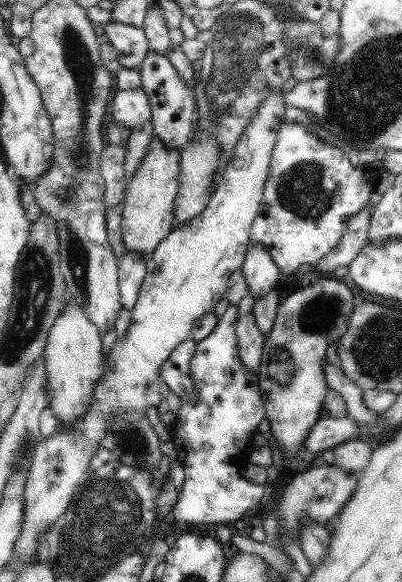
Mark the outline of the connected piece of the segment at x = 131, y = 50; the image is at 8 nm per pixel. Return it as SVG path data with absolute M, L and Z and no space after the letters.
M115 21L105 25L103 39L108 40L117 49L121 68L140 72L149 52L148 38L143 29Z

